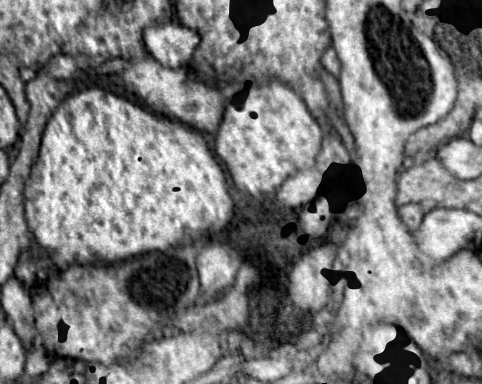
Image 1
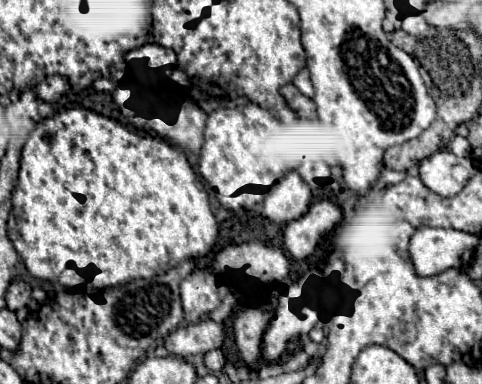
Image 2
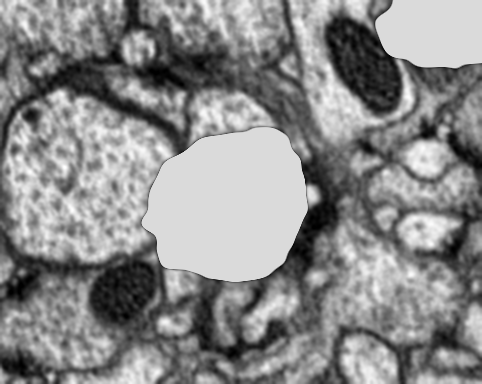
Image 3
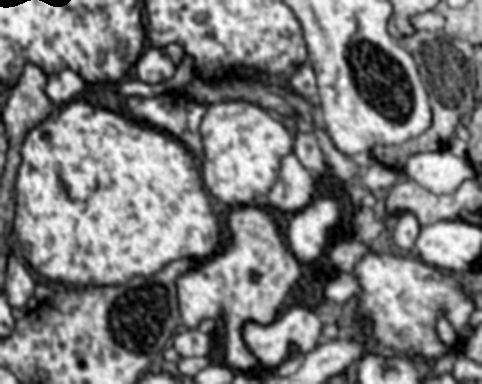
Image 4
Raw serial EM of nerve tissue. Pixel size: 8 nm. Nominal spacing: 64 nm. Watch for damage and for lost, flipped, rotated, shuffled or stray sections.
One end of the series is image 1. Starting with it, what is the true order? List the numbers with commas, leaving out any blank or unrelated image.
1, 2, 3, 4

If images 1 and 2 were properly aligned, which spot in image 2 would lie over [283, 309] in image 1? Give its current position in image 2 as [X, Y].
[271, 330]

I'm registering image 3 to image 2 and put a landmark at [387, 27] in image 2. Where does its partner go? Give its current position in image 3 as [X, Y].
[373, 11]

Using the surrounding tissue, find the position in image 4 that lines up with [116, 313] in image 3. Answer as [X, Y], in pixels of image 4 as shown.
[134, 333]

